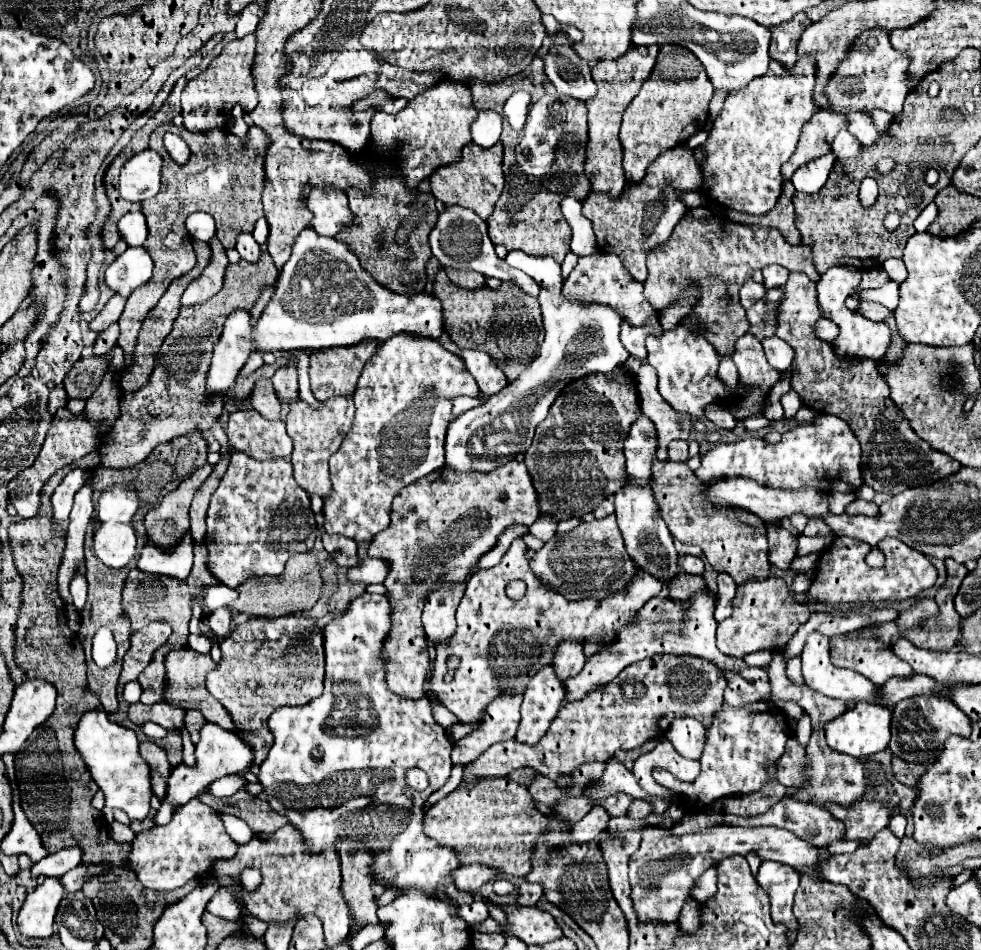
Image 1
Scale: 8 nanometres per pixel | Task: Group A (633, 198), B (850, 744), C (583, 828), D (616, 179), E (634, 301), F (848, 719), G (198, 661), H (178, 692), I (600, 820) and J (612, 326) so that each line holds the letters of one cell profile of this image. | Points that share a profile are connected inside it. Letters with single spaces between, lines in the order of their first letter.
A
B F
C I
D
E
G H
J

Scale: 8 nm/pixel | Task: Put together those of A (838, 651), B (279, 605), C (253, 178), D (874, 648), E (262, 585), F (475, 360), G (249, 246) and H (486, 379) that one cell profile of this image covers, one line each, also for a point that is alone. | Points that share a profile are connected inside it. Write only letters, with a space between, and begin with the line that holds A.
A D
B E
C
F H
G

